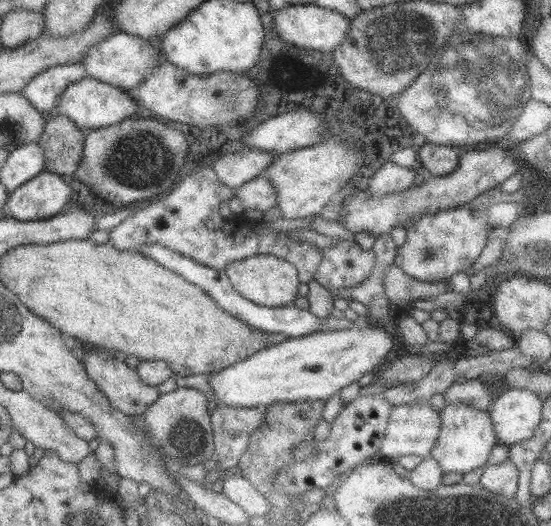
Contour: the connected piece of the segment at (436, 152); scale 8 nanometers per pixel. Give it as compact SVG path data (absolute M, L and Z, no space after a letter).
M430 142L416 143L416 162L427 171L427 175L442 176L454 171L458 163L457 148L452 146L438 145Z

